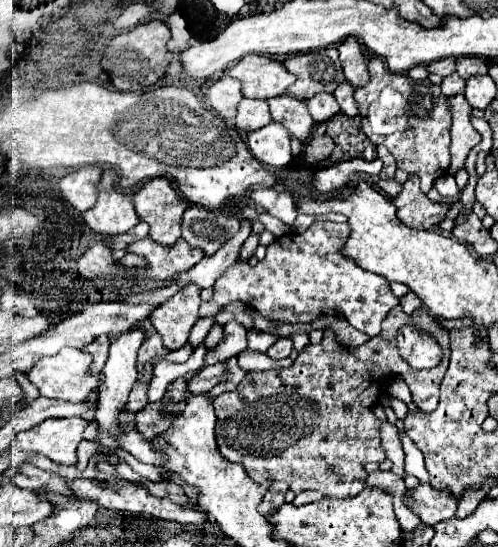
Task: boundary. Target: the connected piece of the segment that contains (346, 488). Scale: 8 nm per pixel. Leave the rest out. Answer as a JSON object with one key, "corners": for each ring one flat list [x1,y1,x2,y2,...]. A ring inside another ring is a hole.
{"corners":[[397,305,397,307,395,307,393,311,389,311,389,315,385,317,381,335,377,335,375,339,369,339,369,341,367,341,367,343,363,343,359,349,339,345,339,343,335,341,335,333,333,333,333,331,325,331,323,341,321,341,319,345,309,345,309,347,305,347,305,351,301,351,301,353,299,353,299,357,295,359,295,363,293,363,289,369,249,371,249,373,241,379,241,383,239,383,239,387,237,387,235,391,221,393,219,397,215,397,215,399,213,399,213,407,215,407,215,415,217,415,215,439,217,439,219,453,221,453,227,461,243,465,245,473,247,473,247,475,249,475,255,483,263,483,263,481,267,481,267,479,287,481,287,483,289,483,289,487,291,487,291,491,293,491,295,495,299,495,301,491,321,491,325,497,347,499,347,497,353,497,353,495,361,493,361,491,365,489,365,477,367,477,367,473,365,473,363,465,365,465,365,463,369,463,369,461,385,461,385,451,383,451,383,447,381,447,381,439,379,439,379,419,373,415,373,405,375,405,375,403,379,403,379,395,383,395,385,385,389,385,389,381,391,381,391,375,399,375,405,383,413,383,413,401,415,401,415,405,417,405,419,409,423,409,423,411,433,411,433,409,437,407,437,403,439,403,439,385,441,385,441,379,443,379,443,375,445,375,445,372,449,366,451,350,447,331,445,331,445,329,441,329,439,325,437,325,437,327,435,327,435,325,437,325,437,323,433,323,433,317,431,317,431,315,427,315,427,313,421,313,421,315,419,315,419,313,415,313,415,315,405,315,405,313,403,313,403,309],[407,323,409,323,409,325,419,327,421,331,423,331,423,329,429,329,427,333,439,341,439,345,441,345,441,349,443,350,443,359,441,359,439,367,419,371,419,369,409,367,409,365,401,359,399,349,397,349,397,341,395,341,395,337,397,337,397,331,399,331,403,325,407,325]]}

